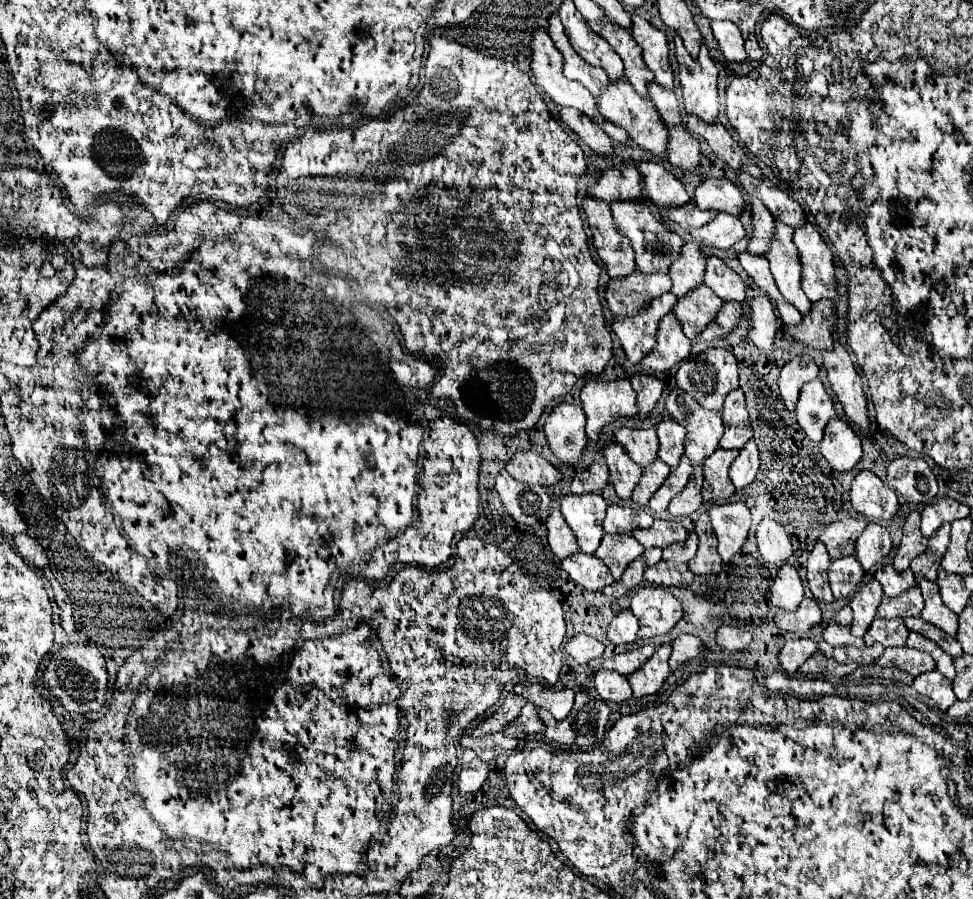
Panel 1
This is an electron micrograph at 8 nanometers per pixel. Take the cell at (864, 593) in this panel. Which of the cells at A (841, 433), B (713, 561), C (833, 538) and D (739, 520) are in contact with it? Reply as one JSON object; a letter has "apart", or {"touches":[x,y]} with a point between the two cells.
{"A":"apart","B":"apart","C":"apart","D":"apart"}

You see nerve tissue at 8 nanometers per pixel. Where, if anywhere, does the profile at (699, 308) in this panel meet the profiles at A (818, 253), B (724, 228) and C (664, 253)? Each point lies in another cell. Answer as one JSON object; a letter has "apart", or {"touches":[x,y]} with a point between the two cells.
{"A":"apart","B":"apart","C":"apart"}

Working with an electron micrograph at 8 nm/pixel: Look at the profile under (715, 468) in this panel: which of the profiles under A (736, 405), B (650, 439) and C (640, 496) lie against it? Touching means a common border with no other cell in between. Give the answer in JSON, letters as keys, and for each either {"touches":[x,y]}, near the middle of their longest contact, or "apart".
{"A":{"touches":[728,449]},"B":"apart","C":"apart"}

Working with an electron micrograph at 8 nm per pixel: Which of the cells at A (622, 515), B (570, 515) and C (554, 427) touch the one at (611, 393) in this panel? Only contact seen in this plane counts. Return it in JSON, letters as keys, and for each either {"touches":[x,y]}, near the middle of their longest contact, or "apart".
{"A":"apart","B":"apart","C":{"touches":[585,422]}}

